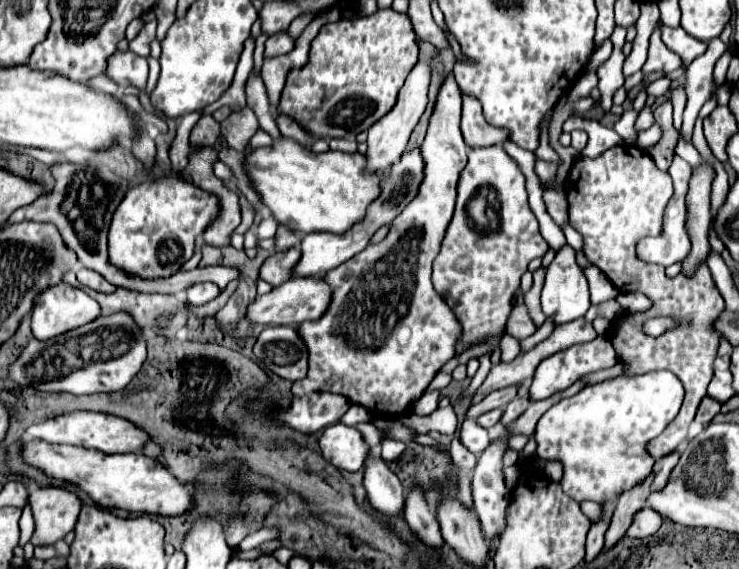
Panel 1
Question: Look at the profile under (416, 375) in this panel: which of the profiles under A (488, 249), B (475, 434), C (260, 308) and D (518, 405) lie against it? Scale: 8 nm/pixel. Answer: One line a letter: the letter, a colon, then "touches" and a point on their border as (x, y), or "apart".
A: touches (438, 253)
B: apart
C: touches (327, 306)
D: apart

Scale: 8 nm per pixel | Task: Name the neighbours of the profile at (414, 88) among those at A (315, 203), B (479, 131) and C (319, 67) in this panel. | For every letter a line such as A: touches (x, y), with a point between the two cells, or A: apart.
A: touches (376, 169)
B: apart
C: touches (397, 95)

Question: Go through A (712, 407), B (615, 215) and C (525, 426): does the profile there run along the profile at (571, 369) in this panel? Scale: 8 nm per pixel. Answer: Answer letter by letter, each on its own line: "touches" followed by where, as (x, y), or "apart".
A: apart
B: touches (612, 347)
C: touches (556, 393)

